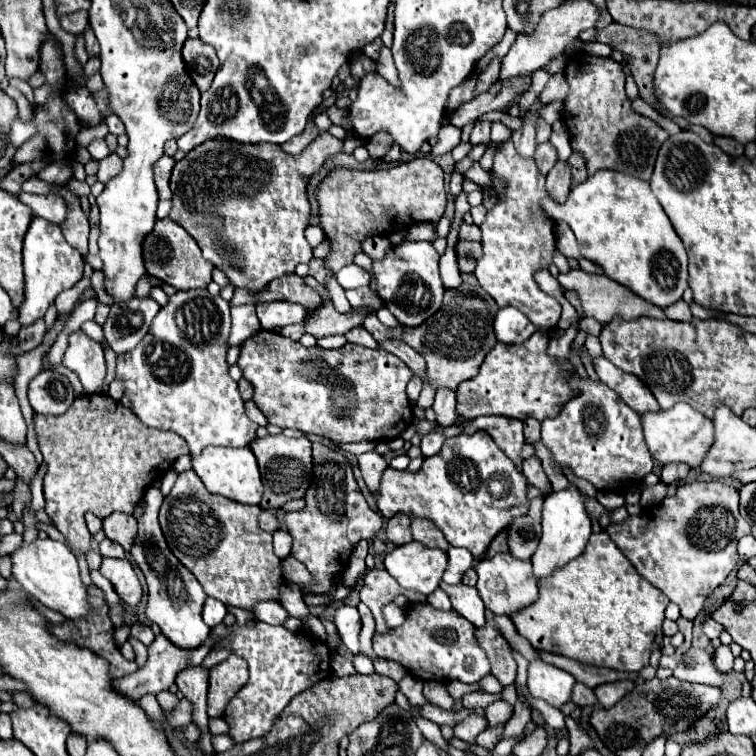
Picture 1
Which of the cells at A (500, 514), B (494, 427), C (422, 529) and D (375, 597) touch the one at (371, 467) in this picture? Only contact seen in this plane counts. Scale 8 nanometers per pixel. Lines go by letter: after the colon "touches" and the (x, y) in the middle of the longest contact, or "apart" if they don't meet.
A: touches (380, 481)
B: apart
C: apart
D: apart

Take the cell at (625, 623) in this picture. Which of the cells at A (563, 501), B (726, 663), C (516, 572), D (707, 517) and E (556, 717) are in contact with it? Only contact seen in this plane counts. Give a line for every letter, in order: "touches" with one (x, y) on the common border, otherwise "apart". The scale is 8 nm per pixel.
A: touches (569, 561)
B: apart
C: touches (532, 602)
D: touches (635, 567)
E: apart

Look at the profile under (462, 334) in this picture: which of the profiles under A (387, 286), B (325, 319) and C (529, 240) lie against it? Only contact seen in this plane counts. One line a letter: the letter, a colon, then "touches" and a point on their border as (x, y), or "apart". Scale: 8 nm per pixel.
A: touches (428, 318)
B: touches (365, 316)
C: touches (496, 303)

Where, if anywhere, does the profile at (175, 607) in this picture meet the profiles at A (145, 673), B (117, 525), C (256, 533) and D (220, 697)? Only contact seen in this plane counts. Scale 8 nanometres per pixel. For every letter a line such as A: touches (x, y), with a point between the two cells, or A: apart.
A: touches (180, 646)
B: touches (137, 535)
C: touches (174, 554)
D: apart

